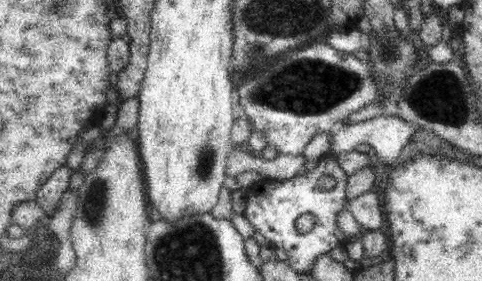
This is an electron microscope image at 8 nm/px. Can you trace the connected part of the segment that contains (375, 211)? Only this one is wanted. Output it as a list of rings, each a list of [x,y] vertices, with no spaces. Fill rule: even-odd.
[[[374,188],[362,194],[356,200],[347,201],[344,207],[354,215],[362,233],[378,232],[384,224],[384,218],[380,213],[382,212],[380,204],[378,192]]]

